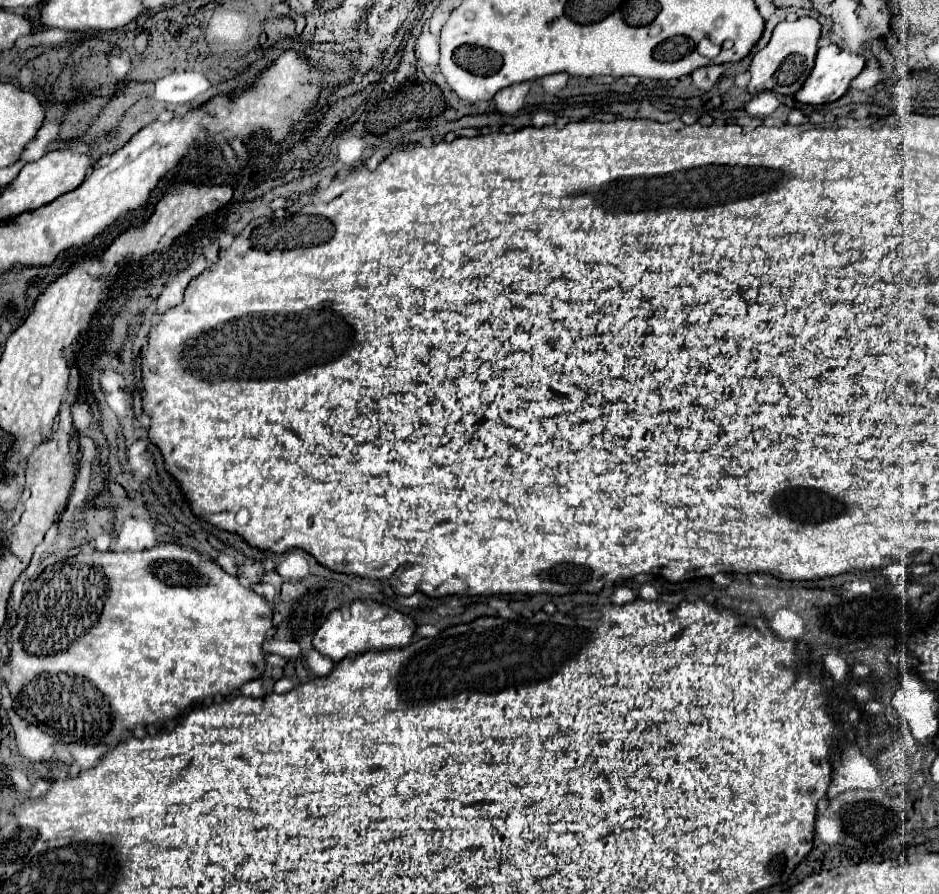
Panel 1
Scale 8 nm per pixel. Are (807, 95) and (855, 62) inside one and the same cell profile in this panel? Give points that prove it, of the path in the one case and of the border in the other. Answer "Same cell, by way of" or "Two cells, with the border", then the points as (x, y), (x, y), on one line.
Same cell, by way of (828, 81)

